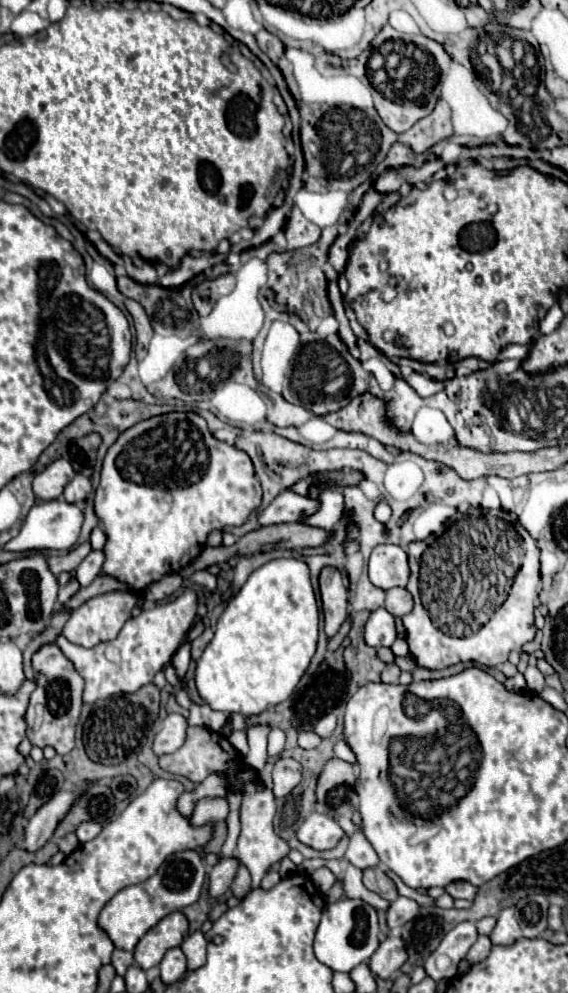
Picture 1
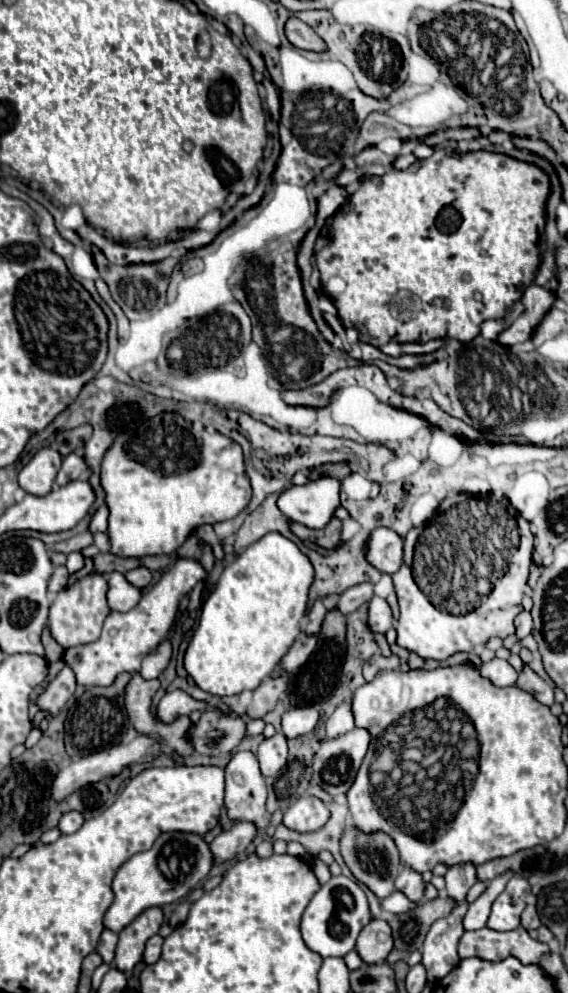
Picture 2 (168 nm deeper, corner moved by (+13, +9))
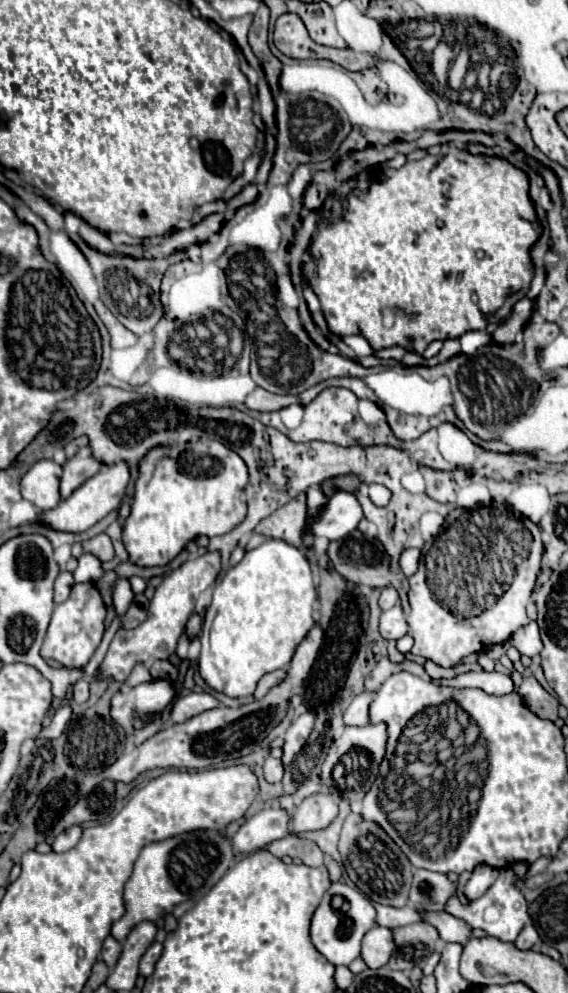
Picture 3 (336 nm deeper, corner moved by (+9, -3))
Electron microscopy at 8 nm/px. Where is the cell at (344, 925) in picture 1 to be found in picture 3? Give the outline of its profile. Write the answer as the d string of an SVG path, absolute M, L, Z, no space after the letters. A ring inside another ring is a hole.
M334 882L312 916L312 926L310 926L312 944L330 964L348 966L352 960L360 956L360 942L364 934L376 924L374 918L376 918L374 906L362 892L356 892L354 888L342 882Z

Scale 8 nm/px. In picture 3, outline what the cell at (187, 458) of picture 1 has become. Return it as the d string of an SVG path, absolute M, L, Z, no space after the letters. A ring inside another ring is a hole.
M216 440L206 444L204 454L194 450L180 450L174 446L154 446L138 462L130 516L124 520L122 528L122 542L126 546L130 562L136 566L166 566L186 548L190 540L196 540L198 536L220 536L242 524L248 510L244 500L246 484L248 472L246 464L242 464L242 458Z

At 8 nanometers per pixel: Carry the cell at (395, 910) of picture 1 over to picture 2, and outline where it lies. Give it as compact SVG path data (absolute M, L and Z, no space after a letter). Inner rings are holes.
M404 868L402 874L396 878L396 890L404 892L414 902L422 902L424 900L426 882L424 882L420 872L414 872L412 868Z

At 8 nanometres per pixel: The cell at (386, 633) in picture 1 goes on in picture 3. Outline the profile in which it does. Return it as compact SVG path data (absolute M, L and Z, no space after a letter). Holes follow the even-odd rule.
M400 604L386 610L386 612L382 612L382 616L380 616L380 634L382 634L382 638L400 640L402 636L406 636L406 632L408 632L408 624L404 620Z

